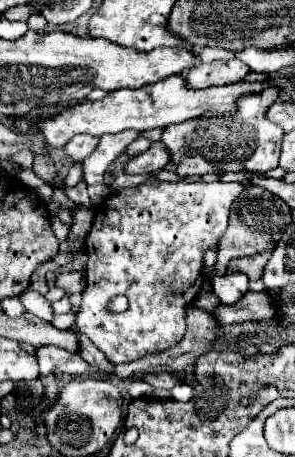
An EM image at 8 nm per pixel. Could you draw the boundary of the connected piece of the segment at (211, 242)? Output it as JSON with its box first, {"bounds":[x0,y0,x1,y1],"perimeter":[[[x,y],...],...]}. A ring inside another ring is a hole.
{"bounds":[75,181,243,365],"perimeter":[[[193,181],[193,183],[141,183],[137,187],[127,187],[115,195],[111,195],[109,199],[105,199],[97,213],[95,213],[95,219],[93,219],[93,225],[91,225],[91,231],[87,233],[85,237],[85,253],[87,253],[87,269],[85,269],[85,291],[81,293],[83,299],[81,299],[81,309],[79,309],[79,315],[77,315],[77,323],[75,323],[75,329],[83,335],[87,335],[93,345],[97,349],[101,349],[107,359],[113,363],[113,365],[119,365],[119,363],[131,363],[139,357],[145,357],[147,353],[151,351],[157,351],[157,349],[169,349],[171,345],[179,343],[185,335],[185,329],[187,329],[187,323],[185,323],[185,311],[187,307],[197,299],[199,291],[203,289],[203,281],[205,281],[205,275],[203,275],[203,263],[205,263],[205,251],[209,249],[217,249],[217,241],[221,239],[223,231],[227,229],[227,223],[229,223],[229,211],[231,211],[231,205],[233,201],[241,195],[243,191],[243,185],[241,183],[201,183],[201,181]],[[117,295],[125,295],[129,299],[129,309],[123,311],[123,313],[111,313],[107,309],[107,303],[117,297]]]}

